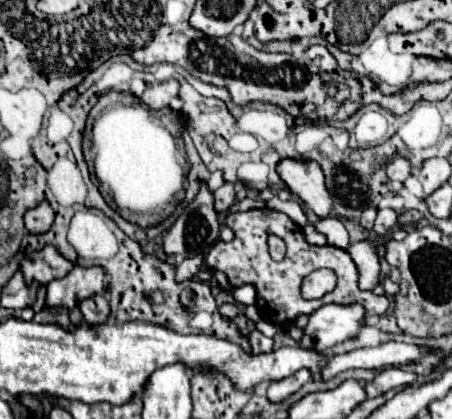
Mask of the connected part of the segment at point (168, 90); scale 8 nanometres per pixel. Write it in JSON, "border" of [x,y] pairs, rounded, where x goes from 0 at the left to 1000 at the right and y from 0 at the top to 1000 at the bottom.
{"border":[[[389,189],[350,198],[350,203],[319,203],[319,217],[310,222],[305,236],[310,236],[319,251],[327,251],[332,260],[350,265],[350,260],[376,251],[376,236],[394,227],[394,212],[398,212],[398,203],[394,203]]]}

